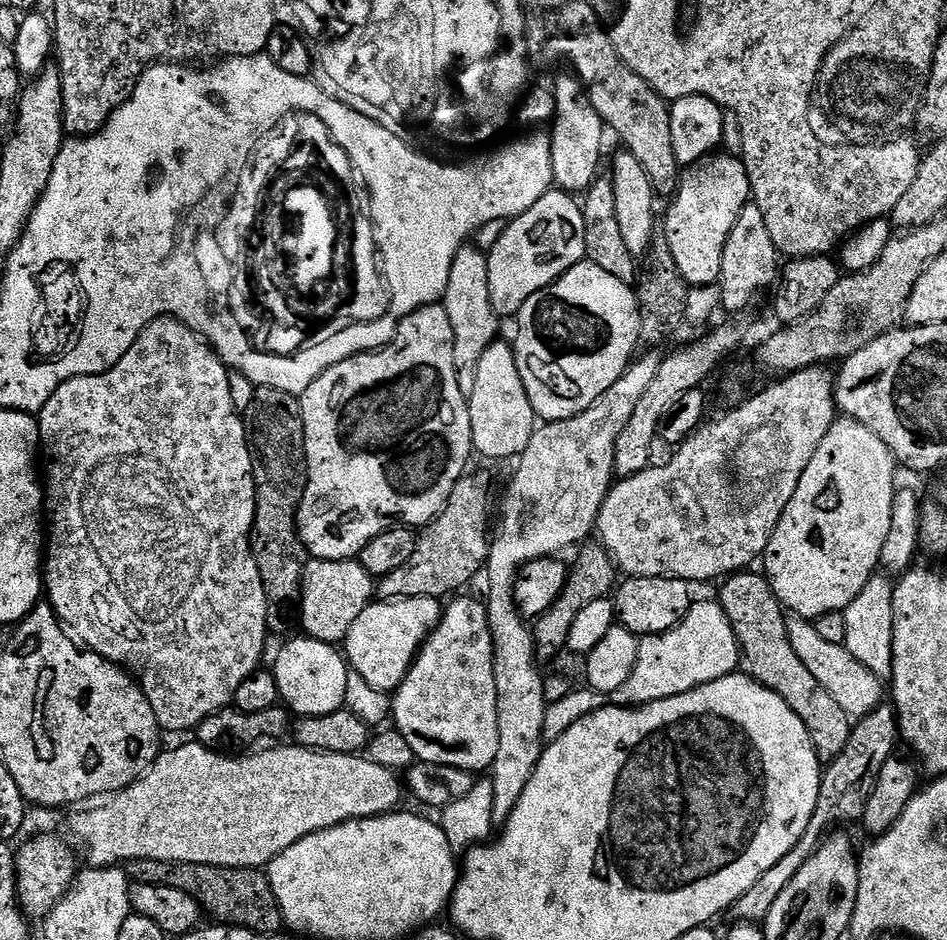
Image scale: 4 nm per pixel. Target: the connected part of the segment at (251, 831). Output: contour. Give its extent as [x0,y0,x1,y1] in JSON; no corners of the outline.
[67,742,402,870]

